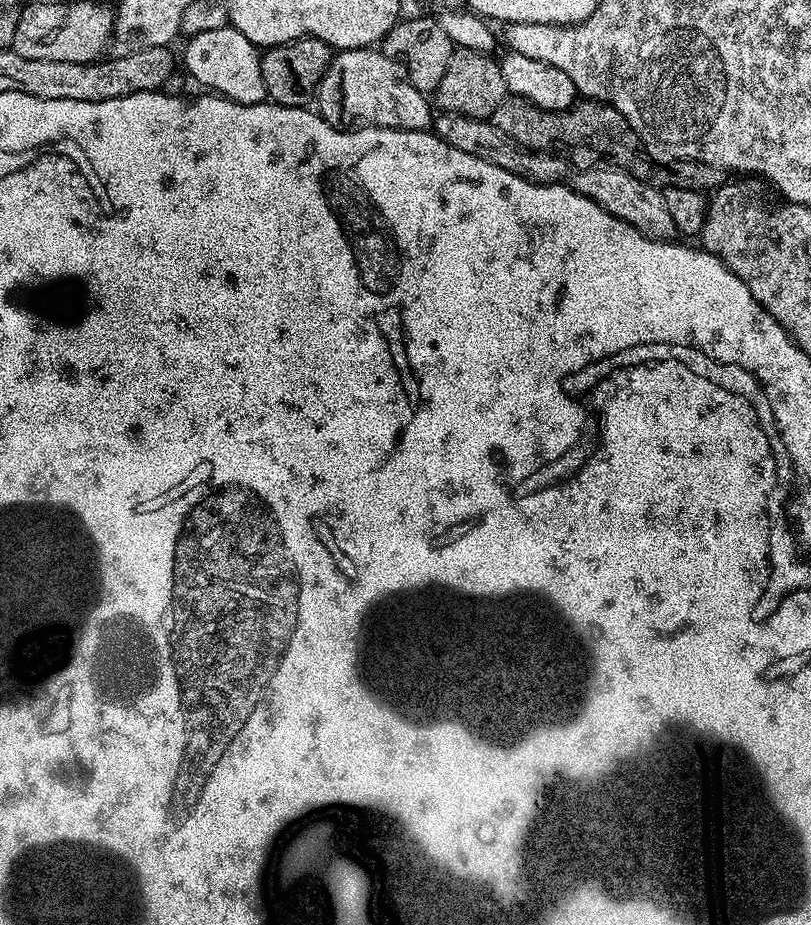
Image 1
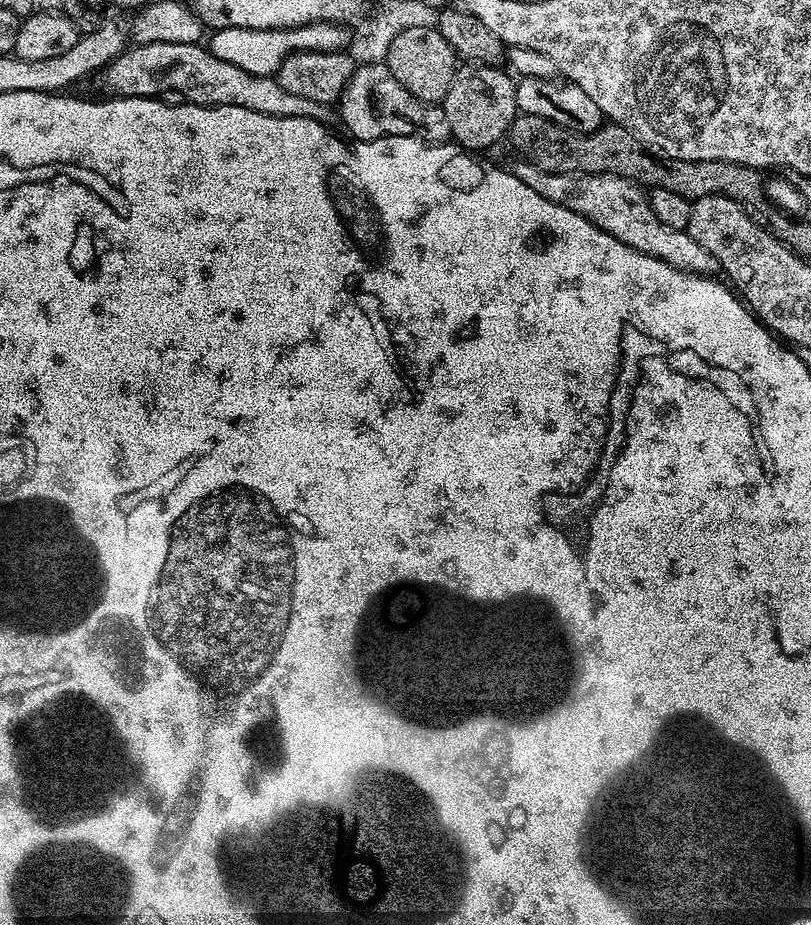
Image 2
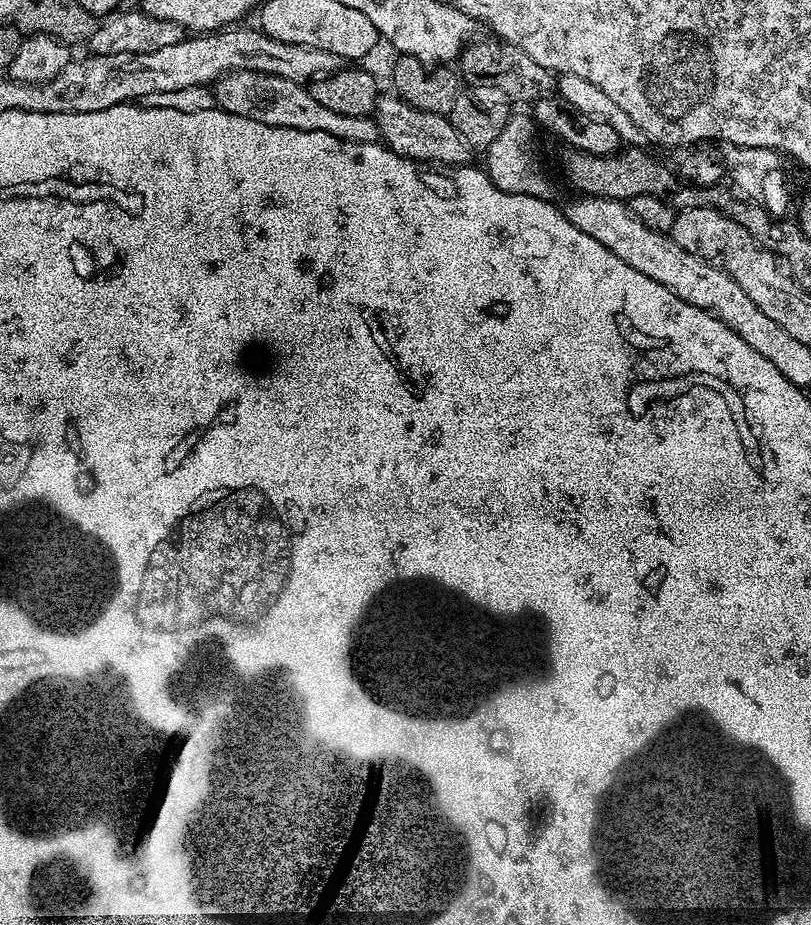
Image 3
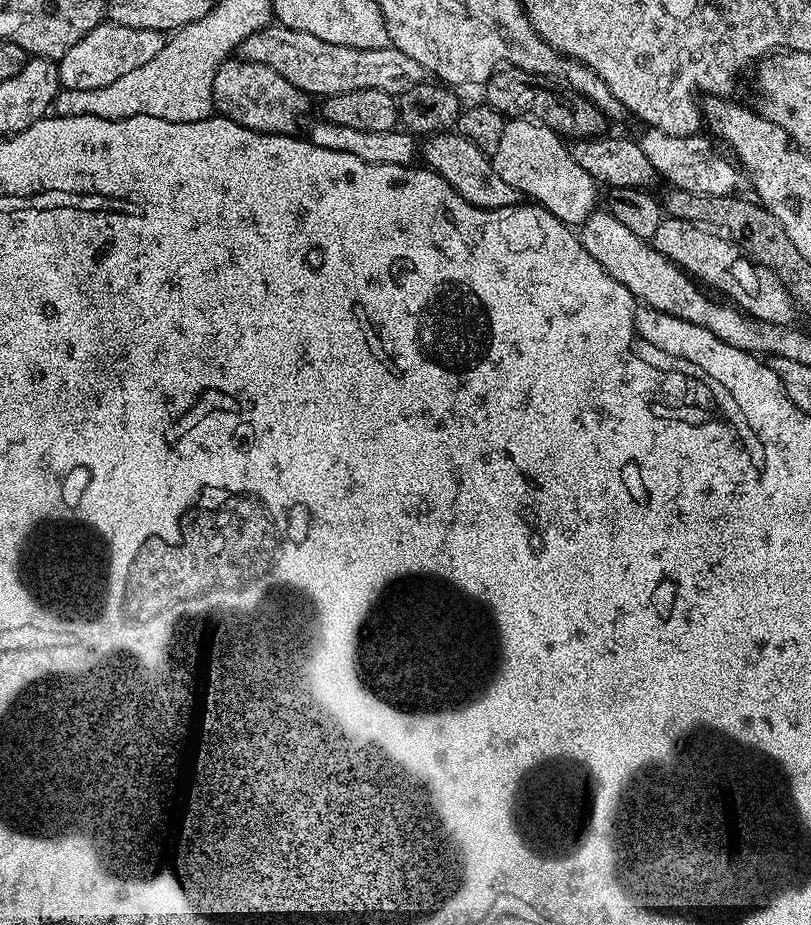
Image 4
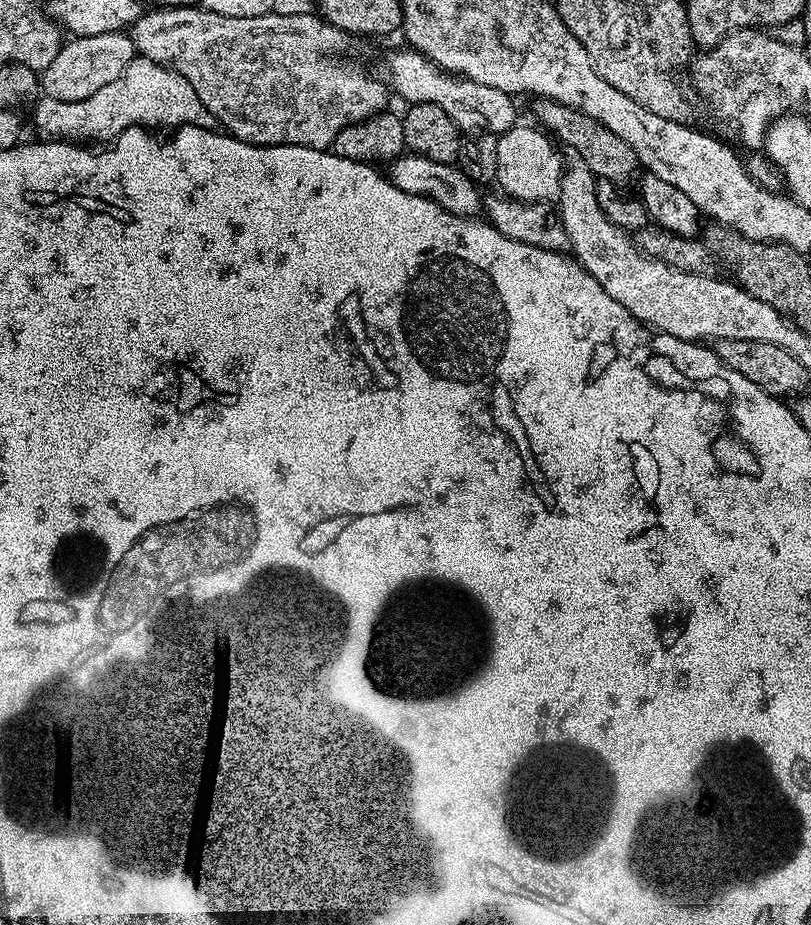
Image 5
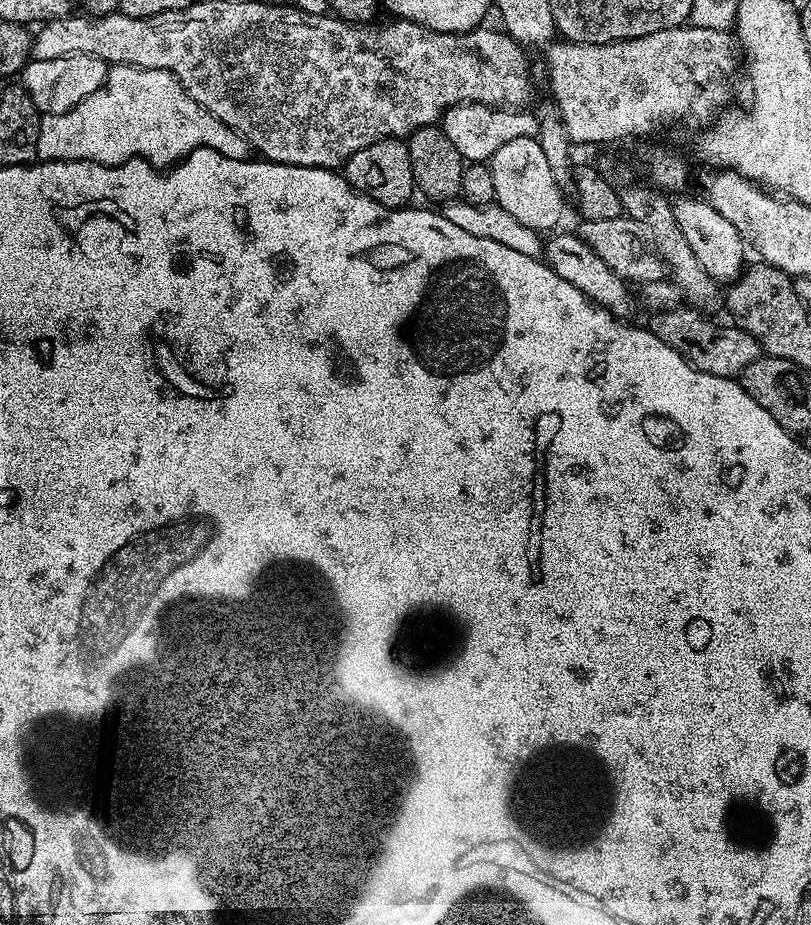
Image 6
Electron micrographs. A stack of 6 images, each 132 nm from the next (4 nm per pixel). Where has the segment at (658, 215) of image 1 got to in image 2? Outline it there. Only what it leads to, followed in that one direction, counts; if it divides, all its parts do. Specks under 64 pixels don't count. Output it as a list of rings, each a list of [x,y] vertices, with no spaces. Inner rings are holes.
[[[520,162],[514,168],[516,177],[530,190],[538,190],[542,198],[554,202],[558,206],[566,206],[584,216],[594,226],[618,238],[618,242],[626,242],[634,250],[647,256],[658,258],[670,266],[683,272],[694,272],[698,276],[711,277],[721,271],[718,258],[698,246],[694,238],[690,238],[687,230],[670,230],[670,226],[654,218],[654,210],[650,210],[648,193],[634,180],[627,180],[614,174],[554,174],[542,172],[539,168],[527,162]]]

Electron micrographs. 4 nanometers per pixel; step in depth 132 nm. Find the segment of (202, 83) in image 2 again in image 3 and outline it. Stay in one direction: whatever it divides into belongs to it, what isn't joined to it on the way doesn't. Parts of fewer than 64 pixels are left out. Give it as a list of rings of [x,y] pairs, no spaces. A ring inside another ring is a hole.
[[[227,72],[225,76],[221,76],[214,84],[214,104],[223,112],[238,114],[242,118],[250,118],[266,126],[334,134],[334,138],[359,144],[375,144],[380,140],[380,131],[372,116],[338,114],[314,102],[305,85],[261,72]]]

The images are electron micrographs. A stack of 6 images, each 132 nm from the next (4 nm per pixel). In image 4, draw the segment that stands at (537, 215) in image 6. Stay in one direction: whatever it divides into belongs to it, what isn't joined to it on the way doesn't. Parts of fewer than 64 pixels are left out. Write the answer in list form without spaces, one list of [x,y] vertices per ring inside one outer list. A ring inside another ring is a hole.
[[[532,118],[509,119],[502,130],[502,139],[498,142],[498,148],[490,159],[495,173],[501,175],[510,186],[514,186],[517,192],[547,209],[564,224],[579,226],[597,207],[598,185],[590,178],[590,174],[574,161],[569,147],[562,143],[564,142],[559,133],[542,123],[537,123]]]

